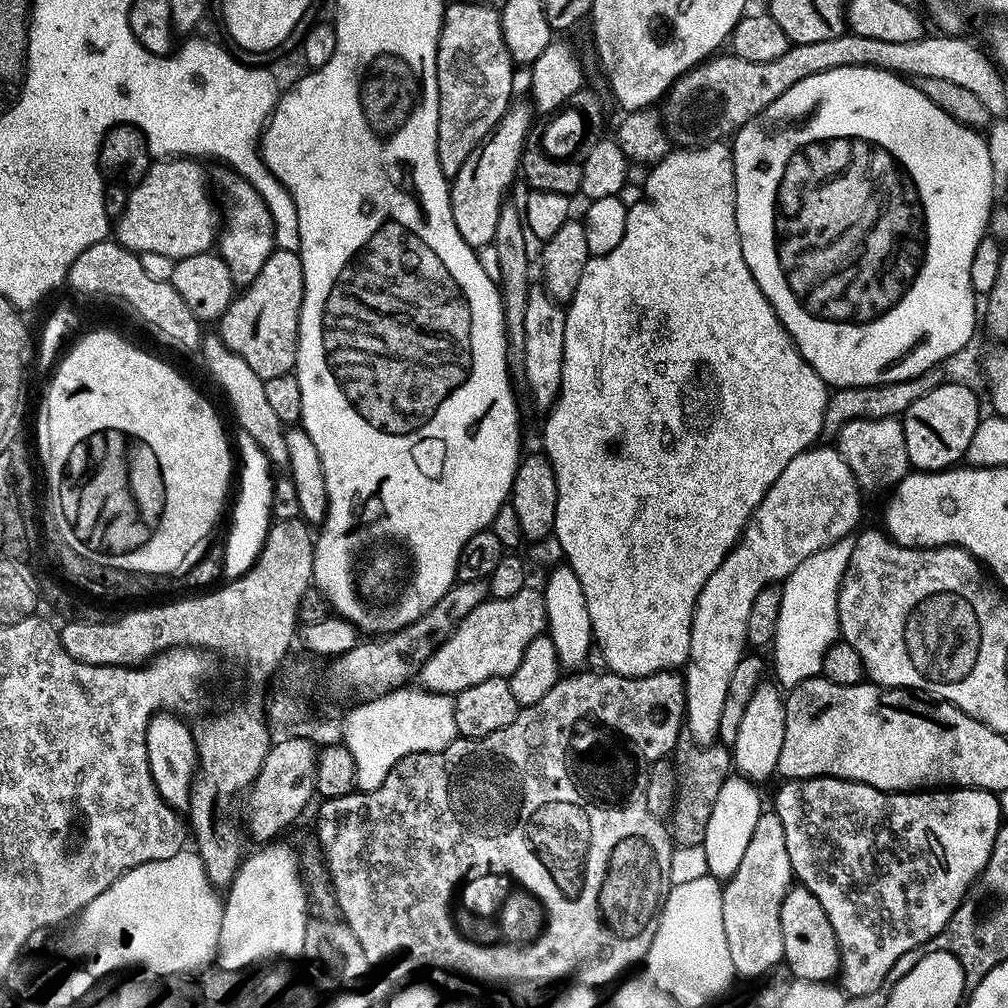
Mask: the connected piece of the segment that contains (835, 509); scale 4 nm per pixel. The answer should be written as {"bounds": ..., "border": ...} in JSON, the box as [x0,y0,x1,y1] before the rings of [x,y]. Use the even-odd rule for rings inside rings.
{"bounds":[682,446,862,744],"border":[[[813,446],[806,449],[793,458],[790,466],[786,466],[786,470],[782,470],[778,482],[774,482],[774,486],[766,490],[762,502],[749,518],[739,542],[726,553],[718,570],[714,570],[714,574],[706,578],[706,586],[702,586],[698,594],[696,613],[692,616],[688,662],[682,668],[686,690],[684,707],[686,732],[698,744],[717,743],[722,722],[722,705],[726,703],[726,690],[730,687],[730,677],[738,667],[740,659],[746,655],[748,644],[746,618],[750,618],[754,598],[758,598],[763,588],[787,580],[791,572],[798,570],[798,566],[802,566],[806,558],[818,554],[818,550],[838,542],[843,536],[852,536],[857,531],[856,523],[860,520],[862,490],[858,486],[856,476],[850,470],[850,466],[846,466],[842,454],[836,451],[835,447],[820,447]]]}

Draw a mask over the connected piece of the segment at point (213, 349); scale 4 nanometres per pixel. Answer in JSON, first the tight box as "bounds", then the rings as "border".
{"bounds":[202,335,288,466],"border":[[[205,335],[202,340],[202,353],[204,352],[204,364],[208,367],[208,372],[214,379],[220,383],[222,391],[228,395],[228,400],[232,403],[232,412],[236,415],[239,430],[245,431],[254,438],[258,446],[265,452],[265,456],[272,466],[287,465],[288,455],[286,454],[286,428],[280,425],[280,416],[276,413],[276,408],[272,405],[272,400],[268,397],[265,381],[258,378],[258,374],[254,374],[254,370],[250,370],[250,366],[246,366],[246,362],[238,354],[234,354],[228,347],[220,341],[219,335]]]}

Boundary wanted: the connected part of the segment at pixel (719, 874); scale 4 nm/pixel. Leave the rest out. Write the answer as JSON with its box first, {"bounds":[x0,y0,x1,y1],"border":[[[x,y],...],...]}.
{"bounds":[703,774,762,882],"border":[[[739,774],[729,775],[728,779],[722,782],[722,790],[718,790],[718,798],[714,801],[714,810],[710,813],[710,822],[706,822],[706,838],[704,839],[703,846],[706,852],[706,866],[708,867],[708,875],[716,877],[721,882],[726,882],[734,874],[734,870],[738,870],[738,865],[742,863],[742,854],[746,854],[746,846],[750,846],[750,834],[754,834],[754,826],[758,826],[758,818],[762,811],[762,805],[760,805],[760,792],[755,783],[751,780],[744,779]]]}

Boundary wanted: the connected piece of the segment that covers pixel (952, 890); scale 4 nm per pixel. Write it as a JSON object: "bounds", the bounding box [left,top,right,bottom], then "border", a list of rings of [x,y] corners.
{"bounds":[774,776,1002,997],"border":[[[815,776],[809,780],[784,780],[776,792],[774,811],[786,830],[786,854],[790,854],[790,866],[795,879],[822,902],[826,918],[834,928],[834,938],[838,938],[840,947],[840,971],[838,984],[849,997],[868,994],[881,986],[890,968],[906,950],[920,948],[928,939],[934,939],[951,920],[961,903],[969,895],[968,887],[977,883],[978,877],[987,866],[995,835],[1002,825],[1000,798],[997,793],[981,788],[952,788],[951,790],[913,790],[910,792],[883,792],[874,786],[866,786],[857,780],[843,780],[837,776]]]}

